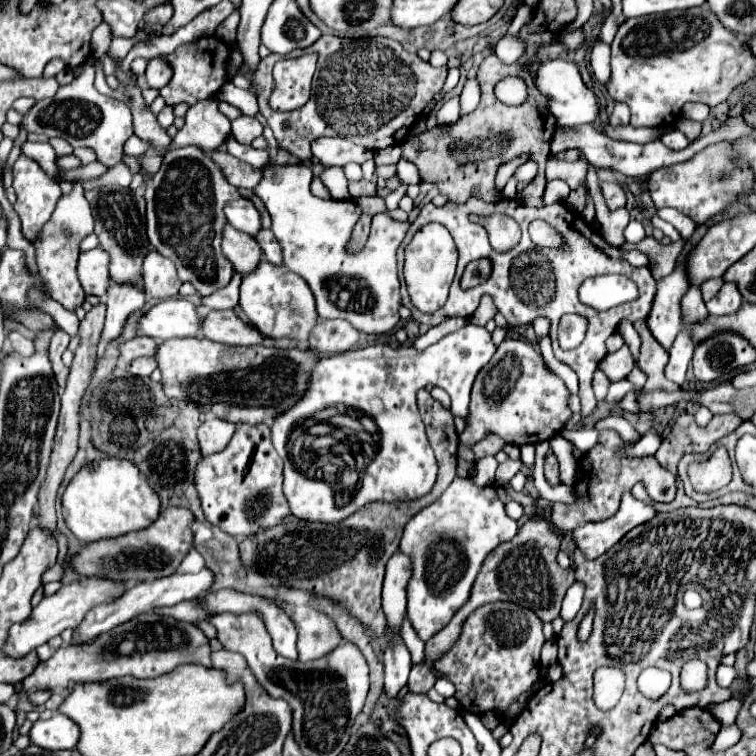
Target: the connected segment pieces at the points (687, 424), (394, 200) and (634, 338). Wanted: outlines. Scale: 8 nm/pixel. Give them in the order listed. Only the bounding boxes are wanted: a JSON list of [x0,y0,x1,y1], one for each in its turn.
[[653,413,741,473],[384,184,407,210],[618,319,641,360]]

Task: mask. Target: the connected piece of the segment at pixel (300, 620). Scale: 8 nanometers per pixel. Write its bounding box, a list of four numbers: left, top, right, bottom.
[283,605,341,663]

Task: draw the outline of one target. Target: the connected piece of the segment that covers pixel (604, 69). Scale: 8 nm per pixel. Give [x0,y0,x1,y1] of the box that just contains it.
[591,41,611,83]

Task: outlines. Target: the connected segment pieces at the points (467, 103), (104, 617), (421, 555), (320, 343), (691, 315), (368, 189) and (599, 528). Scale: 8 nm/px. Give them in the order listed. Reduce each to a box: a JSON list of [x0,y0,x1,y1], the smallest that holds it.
[[461,77,481,115],[77,569,215,643],[399,477,517,641],[309,319,359,353],[681,285,709,325],[349,181,377,197],[573,491,657,559]]

